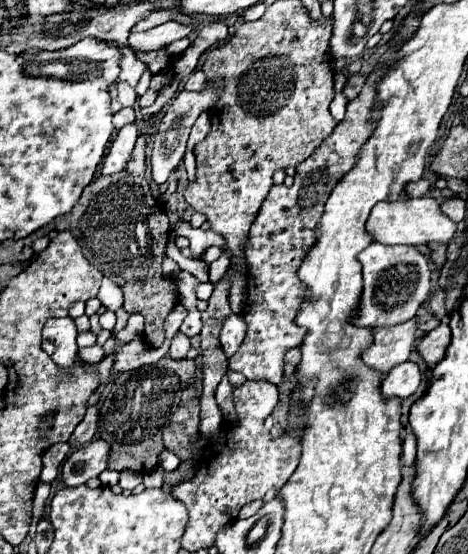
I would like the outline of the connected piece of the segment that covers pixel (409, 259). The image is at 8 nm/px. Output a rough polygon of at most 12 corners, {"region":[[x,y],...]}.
{"region":[[372,242],[358,254],[356,326],[396,326],[430,296],[414,246]]}

